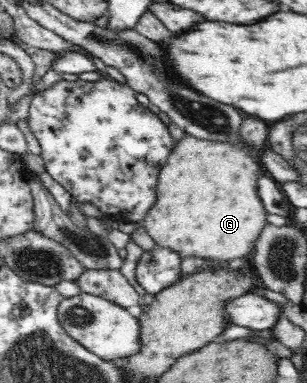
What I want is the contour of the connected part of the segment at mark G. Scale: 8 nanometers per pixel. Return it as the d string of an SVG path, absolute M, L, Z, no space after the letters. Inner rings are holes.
M245 118L241 124L243 146L232 146L225 142L208 142L185 136L168 156L165 166L158 176L155 192L157 198L153 202L147 216L141 221L146 232L155 244L175 251L179 258L187 257L217 260L217 262L231 262L236 258L251 258L254 253L252 244L259 238L266 225L267 211L257 195L257 178L266 174L261 167L255 152L267 148L268 131L271 122L259 118Z

